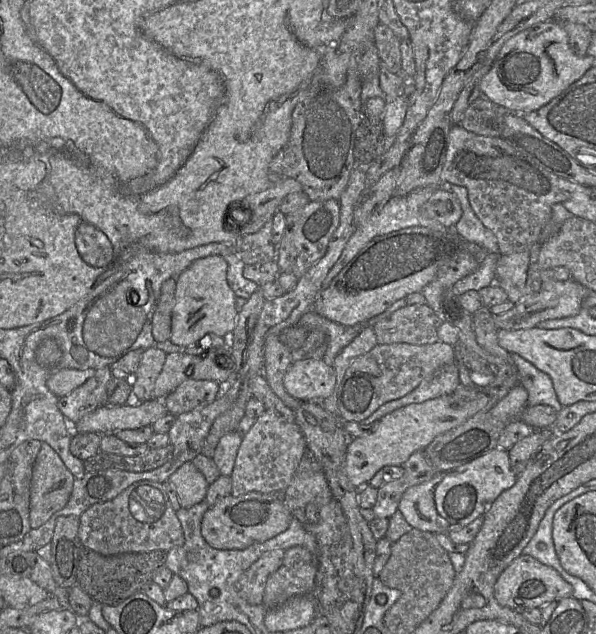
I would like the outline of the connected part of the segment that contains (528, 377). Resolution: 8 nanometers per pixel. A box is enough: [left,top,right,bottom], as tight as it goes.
[510,353,563,412]

